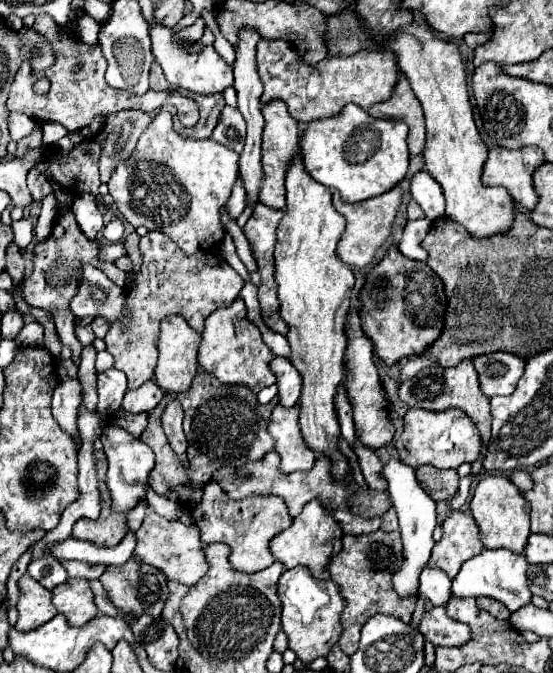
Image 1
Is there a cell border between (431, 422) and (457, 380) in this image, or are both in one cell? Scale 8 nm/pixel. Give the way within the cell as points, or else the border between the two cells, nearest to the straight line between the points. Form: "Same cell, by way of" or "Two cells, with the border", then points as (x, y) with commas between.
Two cells, with the border (410, 408), (426, 409), (434, 412), (446, 411), (452, 408), (461, 409), (472, 419), (472, 422), (480, 431), (483, 448)

